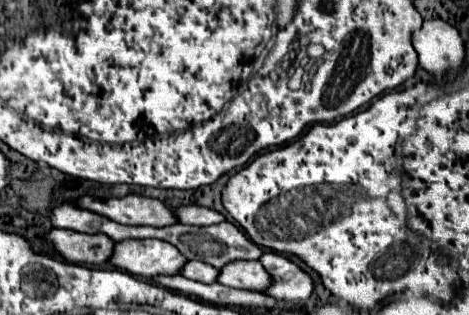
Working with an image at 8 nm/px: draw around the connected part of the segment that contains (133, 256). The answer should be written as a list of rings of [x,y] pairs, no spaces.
[[[128,239],[118,241],[112,249],[112,255],[108,259],[118,269],[124,269],[132,275],[150,279],[154,275],[176,275],[180,273],[186,259],[182,253],[158,239]]]

